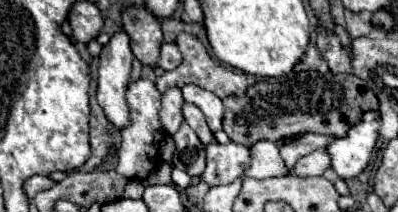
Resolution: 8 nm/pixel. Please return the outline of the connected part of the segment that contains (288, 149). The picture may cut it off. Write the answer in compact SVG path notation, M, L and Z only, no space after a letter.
M301 134L301 136L297 136L291 142L281 146L281 156L283 156L287 168L291 170L301 156L307 156L319 148L325 148L325 146L327 146L327 136L323 136L323 134Z

